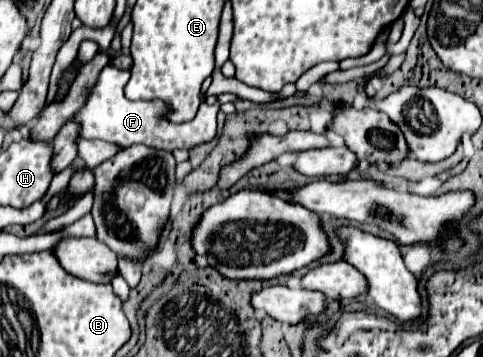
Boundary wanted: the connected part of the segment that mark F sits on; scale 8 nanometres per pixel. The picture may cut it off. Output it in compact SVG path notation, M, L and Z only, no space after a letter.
M112 64L104 66L102 72L96 78L96 84L90 88L90 94L86 96L84 106L70 116L68 120L80 124L80 136L88 138L88 140L106 140L112 144L118 144L122 148L128 148L132 144L144 144L144 146L152 146L152 148L160 148L160 150L174 150L174 148L192 148L196 144L208 142L216 136L216 114L218 114L218 104L208 106L206 102L200 106L198 114L194 120L190 122L182 122L182 124L172 124L164 118L164 114L168 112L168 106L164 106L164 102L130 102L124 96L124 86L130 80L130 72L128 70L120 70Z

